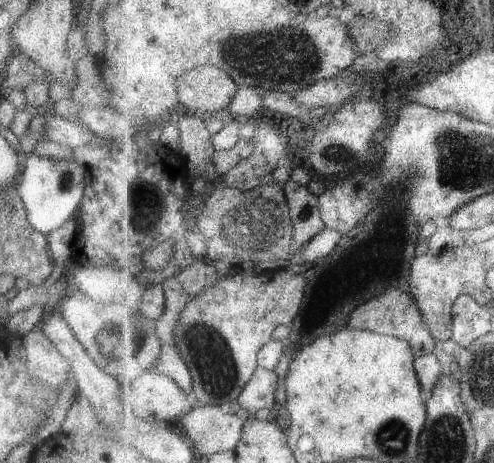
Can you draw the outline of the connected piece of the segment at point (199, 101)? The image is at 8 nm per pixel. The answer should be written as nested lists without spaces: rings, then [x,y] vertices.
[[[200,66],[194,72],[184,74],[178,84],[182,102],[202,112],[226,110],[240,90],[234,78],[216,66]]]

